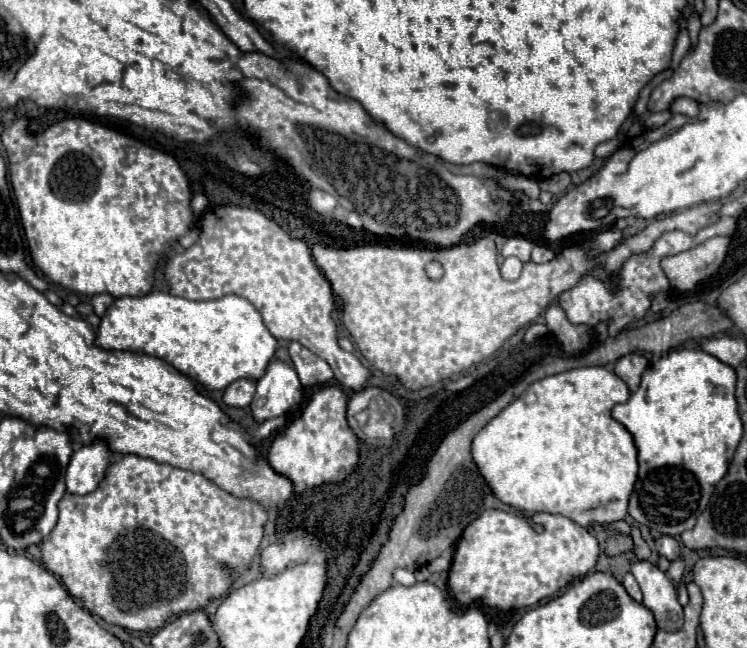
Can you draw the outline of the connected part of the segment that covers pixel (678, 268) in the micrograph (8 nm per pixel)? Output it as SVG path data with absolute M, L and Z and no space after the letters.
M716 236L710 238L696 248L668 256L662 260L662 268L670 280L670 284L678 290L692 290L698 282L712 276L726 258L730 238Z

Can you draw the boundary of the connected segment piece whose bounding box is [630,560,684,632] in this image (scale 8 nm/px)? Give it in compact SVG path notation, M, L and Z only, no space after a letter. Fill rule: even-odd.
M632 560L630 572L638 580L644 592L644 606L654 612L658 628L668 632L680 630L684 614L682 606L678 604L678 594L672 580L648 560Z

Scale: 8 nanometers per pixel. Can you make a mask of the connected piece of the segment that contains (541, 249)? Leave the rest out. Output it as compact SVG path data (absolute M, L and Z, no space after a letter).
M546 246L533 247L532 262L536 262L536 264L540 264L540 262L550 262L555 256L556 254L552 252L550 248L546 248Z

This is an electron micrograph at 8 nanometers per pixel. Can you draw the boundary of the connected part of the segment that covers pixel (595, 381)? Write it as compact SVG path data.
M604 366L576 368L538 380L476 434L472 442L474 462L492 492L528 516L536 512L562 514L584 528L590 528L592 522L624 520L638 476L638 450L632 434L612 418L612 408L628 398L628 386Z

